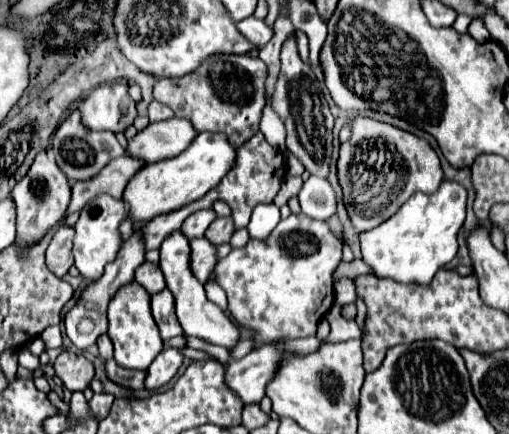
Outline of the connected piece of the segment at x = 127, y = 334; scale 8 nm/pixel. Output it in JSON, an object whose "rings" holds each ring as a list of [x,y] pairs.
{"rings":[[[131,282],[131,284],[119,288],[109,304],[109,338],[115,346],[115,360],[123,368],[145,370],[155,360],[155,356],[163,350],[163,340],[159,336],[159,328],[151,316],[149,298],[151,296],[147,294],[147,290],[141,284]]]}

